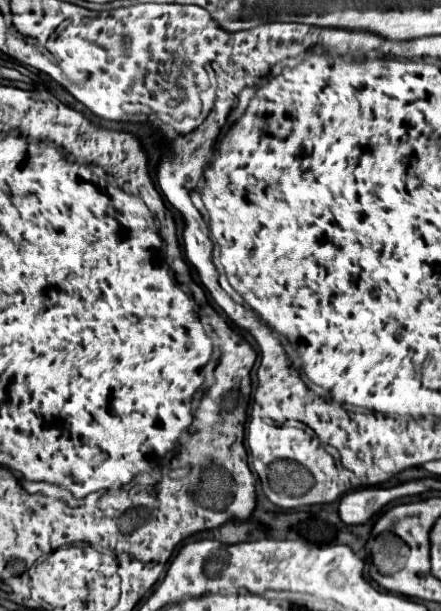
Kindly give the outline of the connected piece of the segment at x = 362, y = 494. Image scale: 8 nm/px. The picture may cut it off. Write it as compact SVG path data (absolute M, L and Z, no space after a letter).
M407 481L395 487L365 487L343 495L339 503L339 517L347 525L363 525L377 515L387 503L417 495L417 481Z

